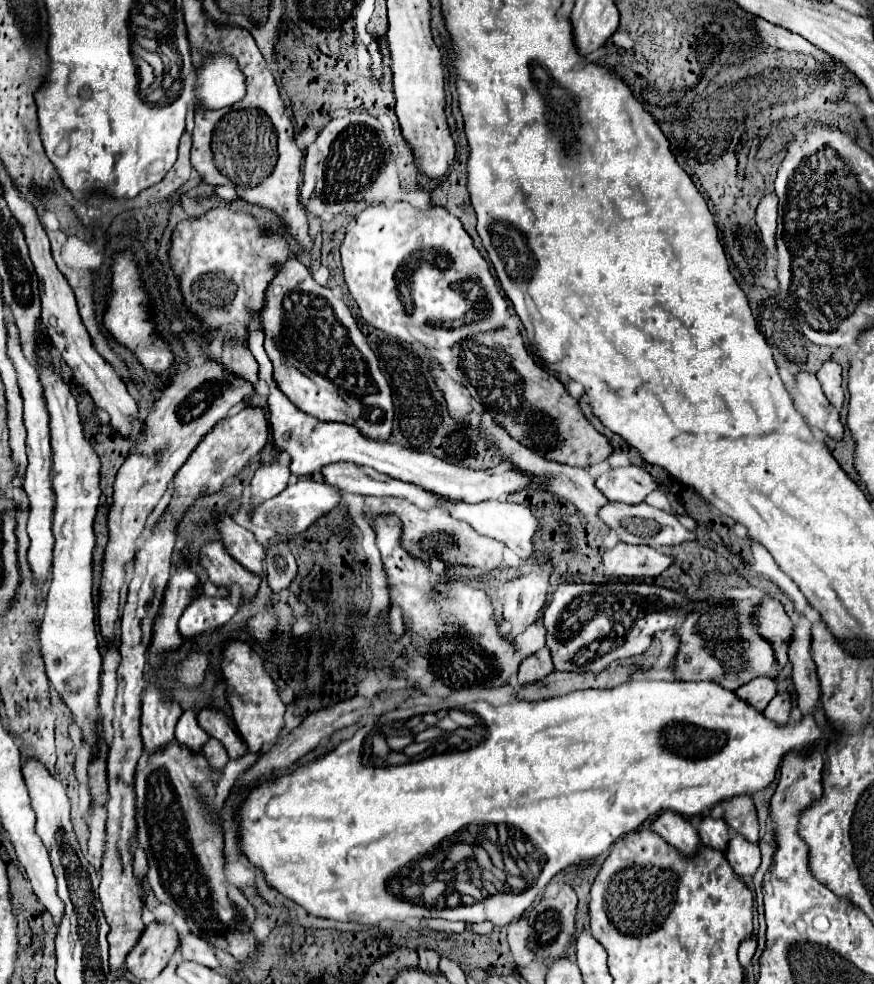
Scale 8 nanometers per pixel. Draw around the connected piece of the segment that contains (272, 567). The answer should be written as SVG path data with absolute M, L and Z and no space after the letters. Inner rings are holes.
M277 540L267 548L267 580L273 594L277 596L281 590L285 590L295 574L297 564L289 546L283 540Z

